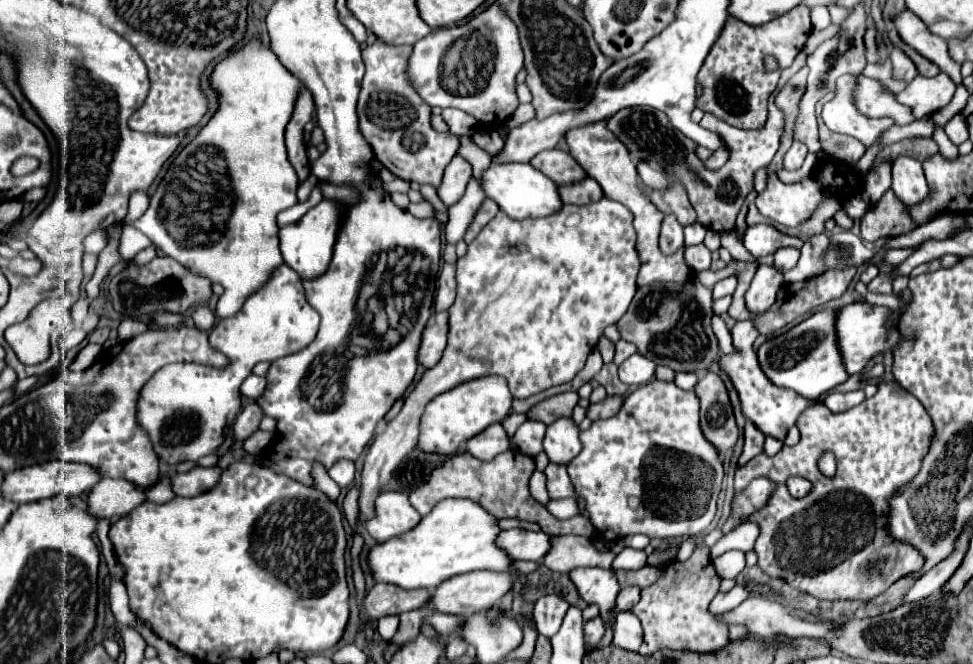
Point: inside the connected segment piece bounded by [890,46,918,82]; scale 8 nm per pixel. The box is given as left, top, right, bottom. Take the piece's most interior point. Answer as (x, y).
(904, 68)

